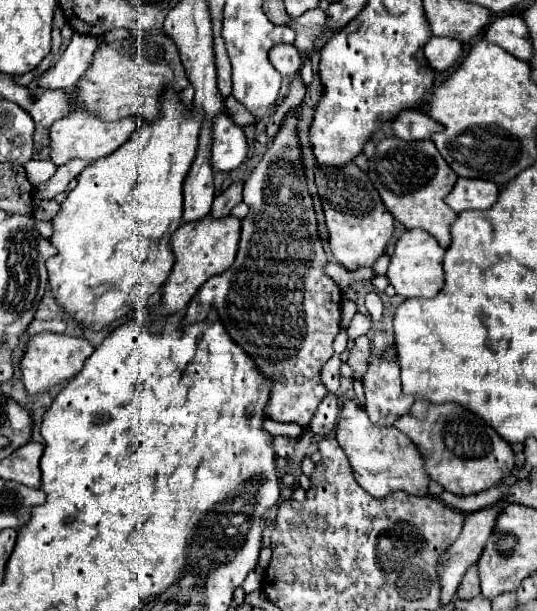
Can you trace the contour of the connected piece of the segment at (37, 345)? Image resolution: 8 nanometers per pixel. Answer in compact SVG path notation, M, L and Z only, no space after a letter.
M37 333L27 341L25 353L21 357L21 373L23 373L23 383L29 395L37 397L45 393L45 389L77 375L83 369L85 359L93 353L93 345L87 339L77 339L69 335L57 335L57 333Z

